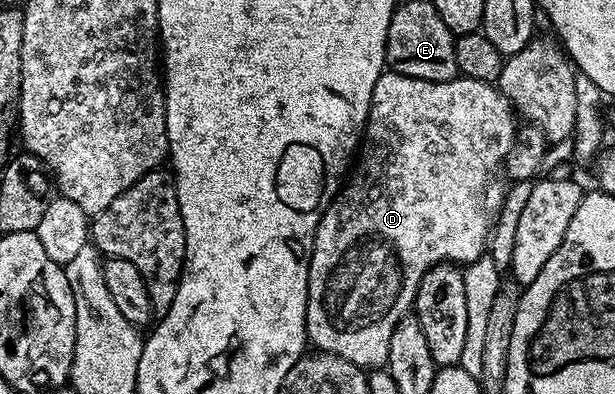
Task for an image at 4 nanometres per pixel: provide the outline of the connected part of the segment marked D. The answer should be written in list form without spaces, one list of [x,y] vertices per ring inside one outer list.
[[[391,70],[383,72],[374,86],[368,125],[364,127],[362,143],[355,157],[354,167],[346,183],[336,193],[336,199],[324,211],[324,217],[316,227],[312,257],[308,259],[308,305],[306,306],[306,330],[313,349],[329,356],[346,358],[346,362],[354,362],[359,368],[365,370],[376,370],[387,365],[394,326],[398,326],[400,319],[409,315],[410,309],[415,305],[416,291],[426,270],[445,262],[467,266],[485,255],[487,248],[484,247],[488,244],[488,235],[491,234],[492,227],[496,224],[496,215],[504,204],[504,188],[496,181],[496,171],[499,168],[501,171],[505,167],[511,150],[517,142],[516,120],[518,121],[518,116],[512,107],[512,101],[504,97],[503,91],[495,83],[471,80],[470,77],[463,75],[446,82],[430,82],[422,78],[403,76]]]

